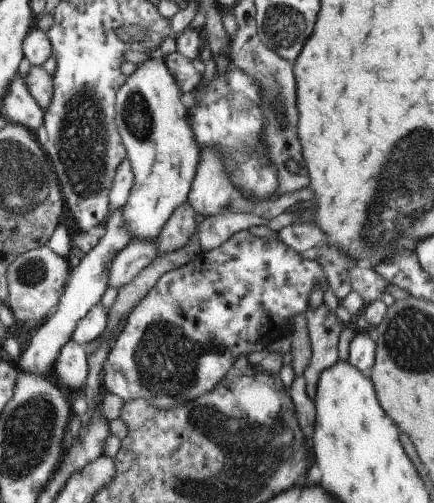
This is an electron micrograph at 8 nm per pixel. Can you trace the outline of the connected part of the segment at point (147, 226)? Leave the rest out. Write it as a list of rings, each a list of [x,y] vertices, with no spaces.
[[[177,36],[167,38],[160,46],[148,52],[148,58],[139,62],[136,70],[128,77],[128,81],[120,88],[117,106],[117,121],[121,137],[128,149],[127,159],[133,166],[136,180],[131,197],[124,205],[124,217],[127,229],[134,235],[132,238],[152,240],[161,235],[165,224],[182,203],[189,200],[193,179],[197,175],[197,165],[201,161],[201,145],[197,143],[195,131],[190,122],[190,106],[176,75],[170,70],[166,58],[178,51]]]

